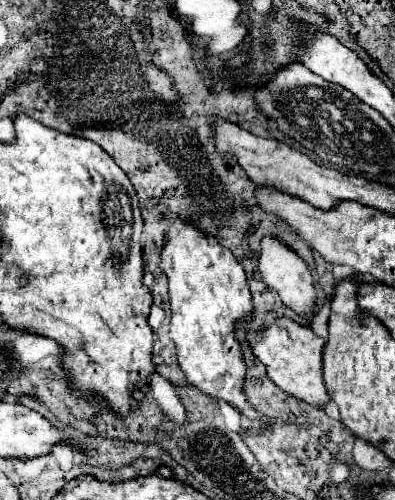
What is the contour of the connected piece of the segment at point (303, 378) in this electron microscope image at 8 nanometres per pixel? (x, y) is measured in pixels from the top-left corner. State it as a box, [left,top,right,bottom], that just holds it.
[246,318,330,408]

